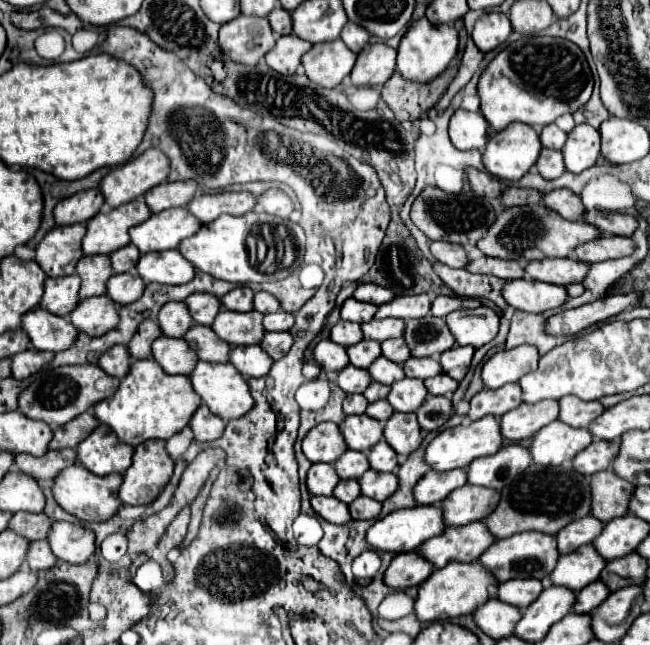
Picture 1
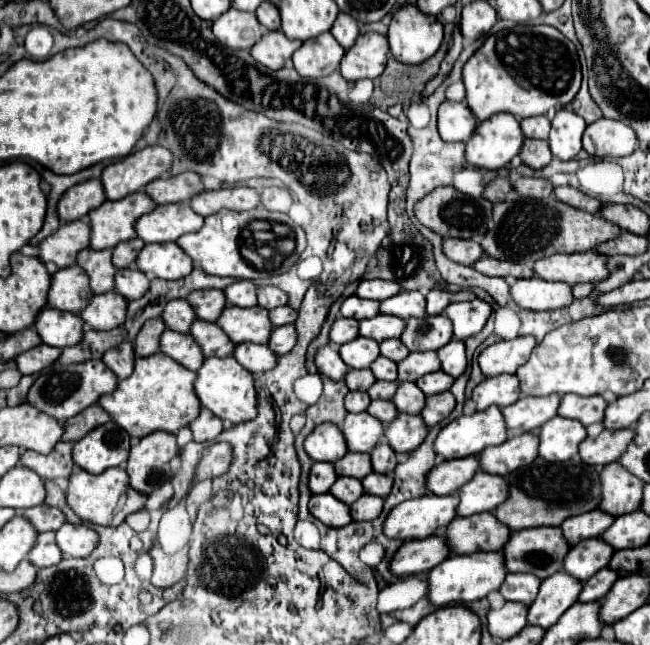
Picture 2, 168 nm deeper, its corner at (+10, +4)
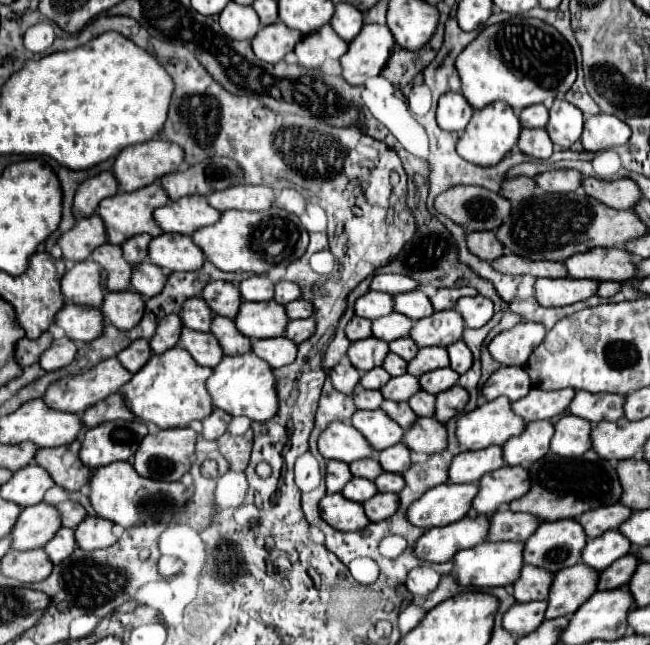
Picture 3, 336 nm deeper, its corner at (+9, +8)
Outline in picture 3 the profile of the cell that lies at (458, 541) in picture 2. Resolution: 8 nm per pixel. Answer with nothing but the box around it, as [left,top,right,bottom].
[487,511,539,543]

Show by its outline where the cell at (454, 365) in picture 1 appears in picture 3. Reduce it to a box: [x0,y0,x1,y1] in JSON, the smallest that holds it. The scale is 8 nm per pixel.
[447,341,473,375]

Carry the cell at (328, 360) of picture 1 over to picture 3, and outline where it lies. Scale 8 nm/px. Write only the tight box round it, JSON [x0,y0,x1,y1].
[329,359,359,393]

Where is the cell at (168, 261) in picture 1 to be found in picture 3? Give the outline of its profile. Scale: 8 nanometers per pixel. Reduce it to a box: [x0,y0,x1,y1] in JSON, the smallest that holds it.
[149,235,205,273]

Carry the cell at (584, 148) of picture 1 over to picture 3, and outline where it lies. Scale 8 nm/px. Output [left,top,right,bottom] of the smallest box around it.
[547,99,583,149]

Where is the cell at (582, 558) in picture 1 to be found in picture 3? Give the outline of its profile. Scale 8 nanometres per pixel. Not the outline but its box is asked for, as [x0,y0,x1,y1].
[581,531,631,571]

